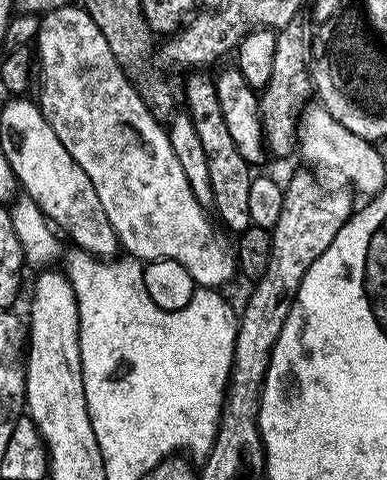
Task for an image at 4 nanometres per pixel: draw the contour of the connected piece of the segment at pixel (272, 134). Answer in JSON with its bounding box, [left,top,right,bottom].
[258,22,314,159]

